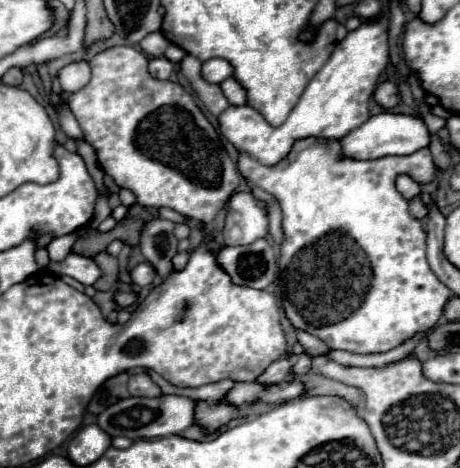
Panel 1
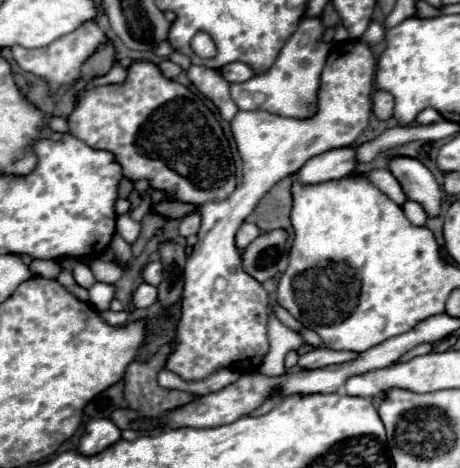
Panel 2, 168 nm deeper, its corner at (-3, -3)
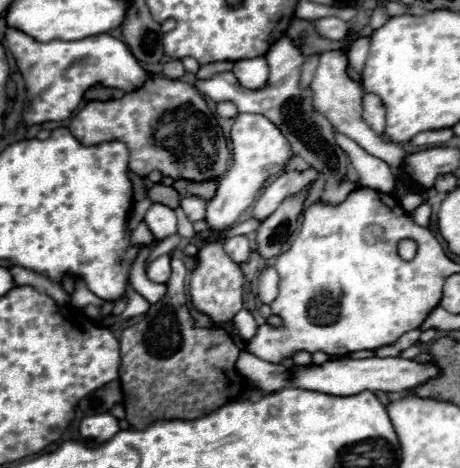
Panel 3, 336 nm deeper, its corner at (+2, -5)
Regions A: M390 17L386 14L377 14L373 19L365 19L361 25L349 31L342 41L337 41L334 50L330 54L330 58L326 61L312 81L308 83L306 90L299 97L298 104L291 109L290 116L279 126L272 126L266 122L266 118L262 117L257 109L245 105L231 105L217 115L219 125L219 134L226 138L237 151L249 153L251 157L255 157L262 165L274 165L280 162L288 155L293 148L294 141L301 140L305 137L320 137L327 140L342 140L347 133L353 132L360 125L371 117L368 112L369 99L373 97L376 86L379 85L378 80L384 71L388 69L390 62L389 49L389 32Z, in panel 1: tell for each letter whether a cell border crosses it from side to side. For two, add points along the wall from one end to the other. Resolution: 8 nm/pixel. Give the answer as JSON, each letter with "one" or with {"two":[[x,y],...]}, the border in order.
{"A":"one"}

